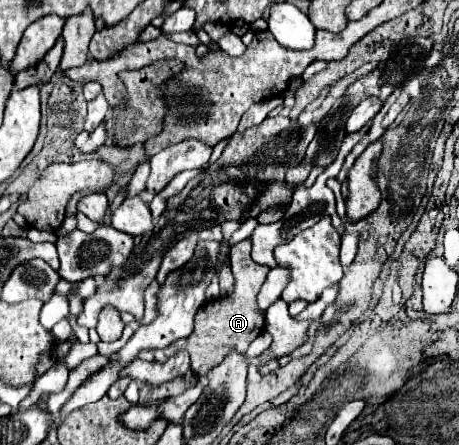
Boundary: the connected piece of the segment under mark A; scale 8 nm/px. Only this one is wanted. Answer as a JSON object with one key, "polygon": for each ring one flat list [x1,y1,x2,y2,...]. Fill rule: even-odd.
{"polygon":[[245,239,231,247,231,271,235,277,233,293,207,301,195,315,195,331,187,339,179,339,165,349,155,349,155,361,165,361,179,349,185,349,191,355,191,373,195,377,203,377,213,367,217,367,231,349,237,349,239,353,247,351,251,341,265,329,265,311,257,307,257,293,267,279,269,267,255,265,255,261,251,259,251,241]]}

